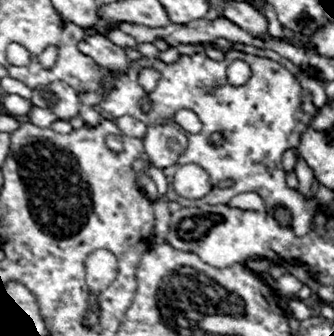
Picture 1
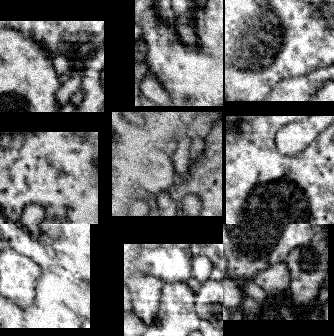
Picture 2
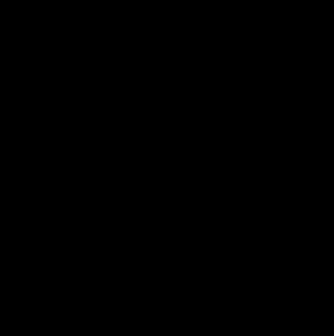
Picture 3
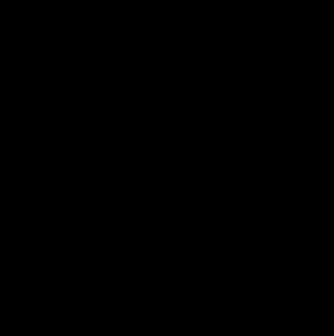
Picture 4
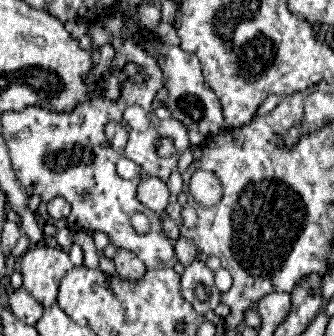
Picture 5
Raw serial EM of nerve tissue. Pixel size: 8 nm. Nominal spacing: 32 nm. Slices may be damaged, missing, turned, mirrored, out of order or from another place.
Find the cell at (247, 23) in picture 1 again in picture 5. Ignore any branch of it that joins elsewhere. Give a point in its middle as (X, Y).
(11, 233)

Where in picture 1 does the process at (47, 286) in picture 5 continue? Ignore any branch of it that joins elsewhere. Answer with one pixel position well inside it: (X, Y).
(182, 4)

